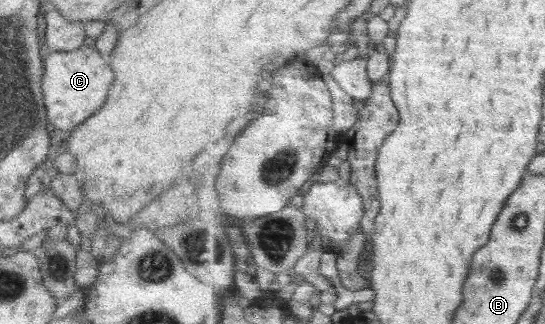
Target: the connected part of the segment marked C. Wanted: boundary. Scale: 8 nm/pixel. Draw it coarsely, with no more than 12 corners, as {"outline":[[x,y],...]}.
{"outline":[[96,47],[49,51],[48,120],[67,134],[104,105],[114,72]]}

